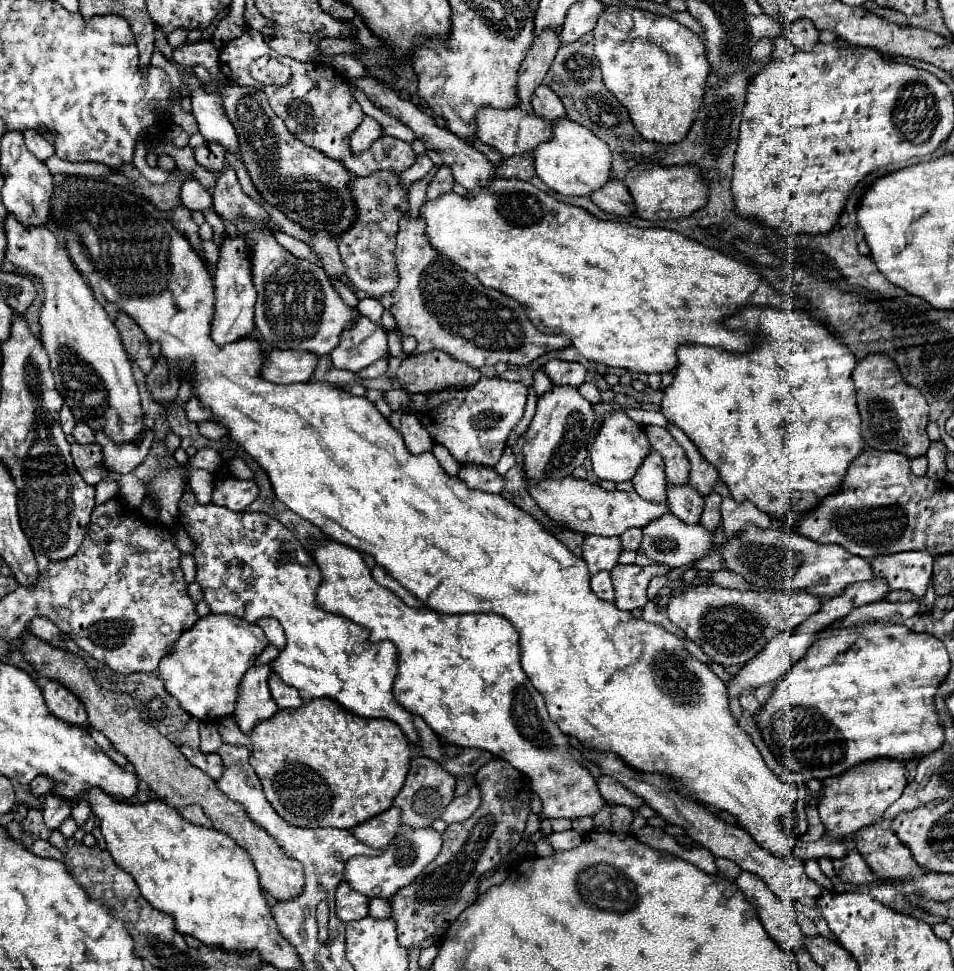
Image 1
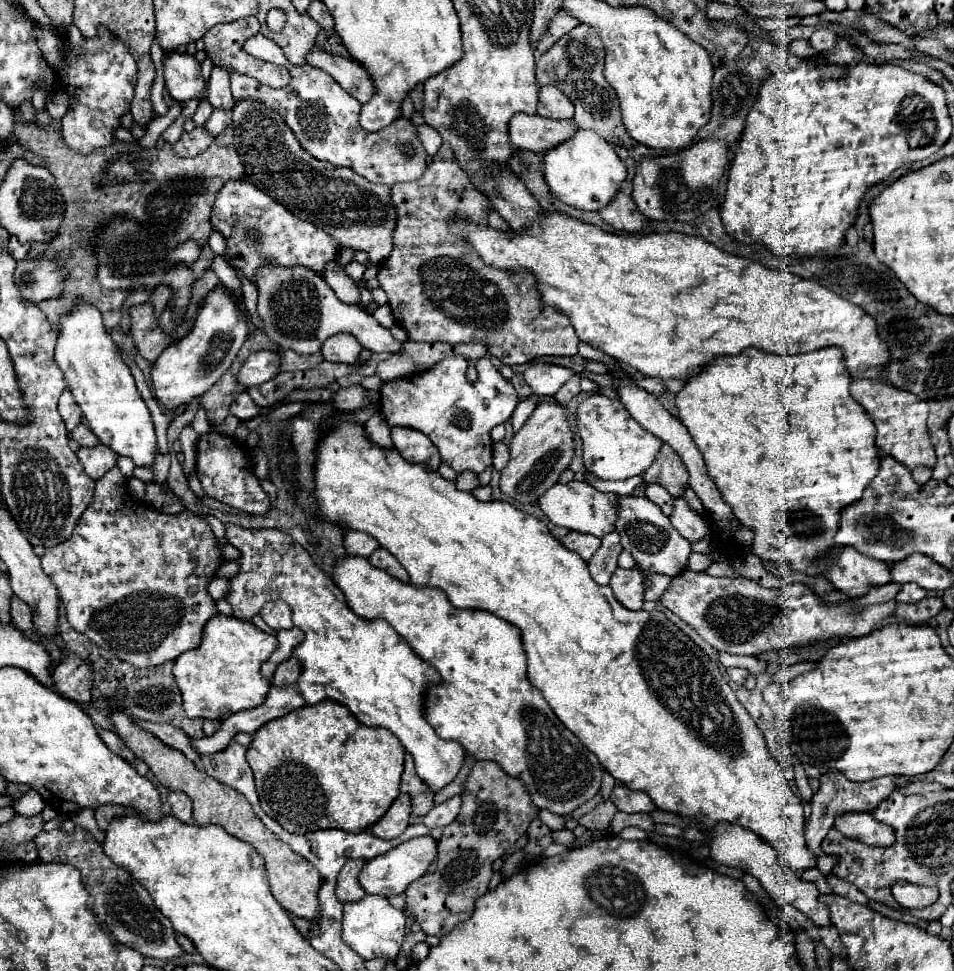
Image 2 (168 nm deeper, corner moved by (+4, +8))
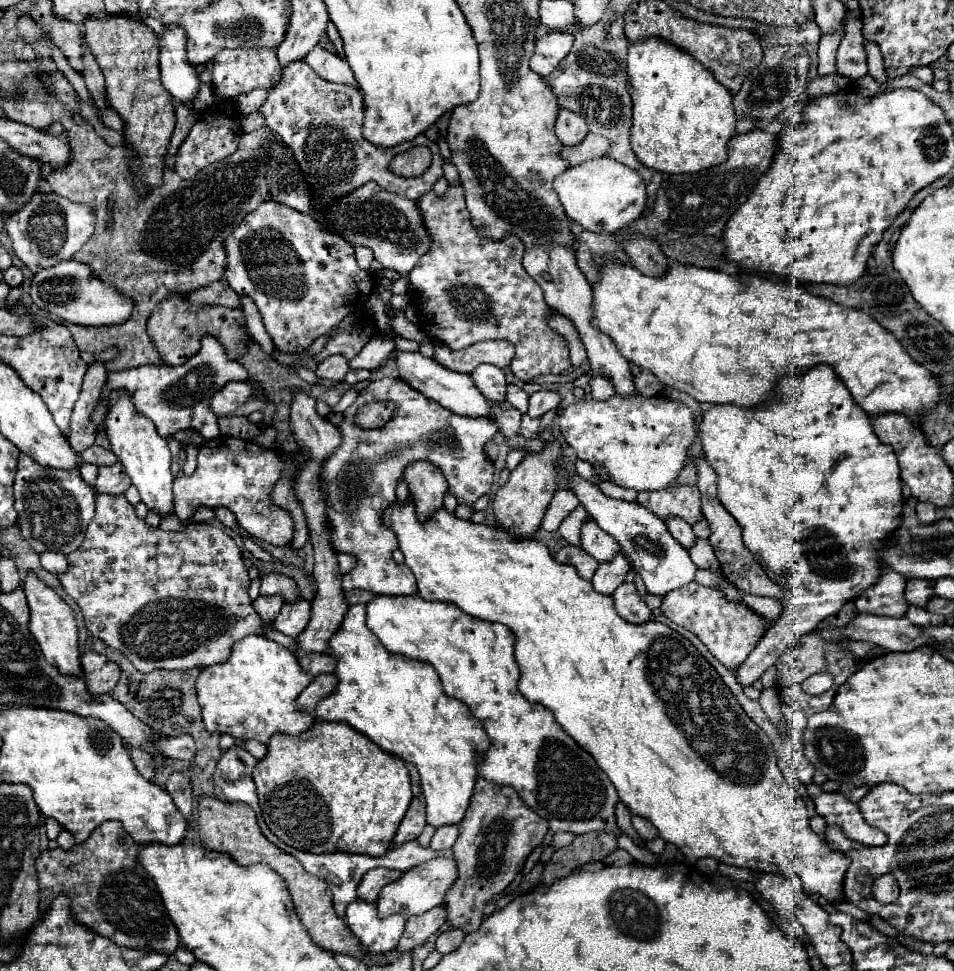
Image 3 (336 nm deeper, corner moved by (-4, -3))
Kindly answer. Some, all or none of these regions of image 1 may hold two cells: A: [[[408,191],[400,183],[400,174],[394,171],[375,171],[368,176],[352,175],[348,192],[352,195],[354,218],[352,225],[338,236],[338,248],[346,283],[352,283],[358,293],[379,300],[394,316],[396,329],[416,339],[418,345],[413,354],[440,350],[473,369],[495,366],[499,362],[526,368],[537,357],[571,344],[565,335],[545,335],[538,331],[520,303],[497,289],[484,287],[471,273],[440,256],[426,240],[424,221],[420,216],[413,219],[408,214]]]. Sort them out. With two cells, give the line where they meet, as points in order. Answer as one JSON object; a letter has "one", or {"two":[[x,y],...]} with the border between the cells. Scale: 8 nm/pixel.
{"A":{"two":[[407,213],[399,219],[395,235],[393,252],[398,283],[391,292],[379,300]]}}

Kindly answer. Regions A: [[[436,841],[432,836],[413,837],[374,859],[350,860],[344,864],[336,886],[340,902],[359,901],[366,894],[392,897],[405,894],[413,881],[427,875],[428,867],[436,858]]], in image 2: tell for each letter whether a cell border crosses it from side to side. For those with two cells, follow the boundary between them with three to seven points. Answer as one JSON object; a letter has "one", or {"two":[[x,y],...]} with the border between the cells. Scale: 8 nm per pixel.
{"A":{"two":[[367,860],[358,876],[359,885],[367,893]]}}

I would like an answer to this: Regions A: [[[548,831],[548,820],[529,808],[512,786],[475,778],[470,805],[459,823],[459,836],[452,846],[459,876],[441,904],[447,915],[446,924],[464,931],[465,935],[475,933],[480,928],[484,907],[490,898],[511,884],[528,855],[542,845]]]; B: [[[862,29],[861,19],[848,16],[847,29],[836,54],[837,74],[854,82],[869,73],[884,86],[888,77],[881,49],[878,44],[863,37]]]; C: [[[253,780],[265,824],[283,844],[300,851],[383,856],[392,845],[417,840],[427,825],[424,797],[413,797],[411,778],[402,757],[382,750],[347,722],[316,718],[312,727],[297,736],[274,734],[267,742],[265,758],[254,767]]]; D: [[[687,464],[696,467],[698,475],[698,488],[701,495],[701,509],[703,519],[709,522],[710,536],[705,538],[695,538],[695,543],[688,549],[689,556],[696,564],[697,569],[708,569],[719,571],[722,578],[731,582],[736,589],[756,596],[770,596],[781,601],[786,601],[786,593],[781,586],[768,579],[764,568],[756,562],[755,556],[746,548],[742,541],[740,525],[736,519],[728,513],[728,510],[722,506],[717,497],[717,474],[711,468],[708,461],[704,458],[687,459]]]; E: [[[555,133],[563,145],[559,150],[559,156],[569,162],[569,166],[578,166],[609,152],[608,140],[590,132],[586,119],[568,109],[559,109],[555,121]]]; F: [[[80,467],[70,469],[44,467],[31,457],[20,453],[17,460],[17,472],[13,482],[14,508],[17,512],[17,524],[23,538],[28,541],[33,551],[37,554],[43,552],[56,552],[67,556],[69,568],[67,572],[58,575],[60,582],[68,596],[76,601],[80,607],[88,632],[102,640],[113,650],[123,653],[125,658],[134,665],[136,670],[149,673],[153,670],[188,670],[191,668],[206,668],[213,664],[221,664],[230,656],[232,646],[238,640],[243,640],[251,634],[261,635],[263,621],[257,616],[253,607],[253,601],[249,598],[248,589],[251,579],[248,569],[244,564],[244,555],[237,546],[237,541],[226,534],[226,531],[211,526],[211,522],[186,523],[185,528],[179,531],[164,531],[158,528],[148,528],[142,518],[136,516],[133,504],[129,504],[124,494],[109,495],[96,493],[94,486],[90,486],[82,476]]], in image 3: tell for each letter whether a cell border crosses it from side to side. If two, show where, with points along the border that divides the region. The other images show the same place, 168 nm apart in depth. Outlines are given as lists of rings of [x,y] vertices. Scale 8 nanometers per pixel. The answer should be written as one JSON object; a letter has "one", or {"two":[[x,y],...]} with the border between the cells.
{"A":"one","B":{"two":[[865,39],[863,47],[868,72]]},"C":{"two":[[413,797],[397,826],[392,844]]},"D":{"two":[[708,539],[708,542],[714,549],[720,571]]},"E":{"two":[[588,130],[578,143],[563,145]]},"F":{"two":[[97,493],[94,503],[94,515],[87,525],[83,542],[67,556]]}}

